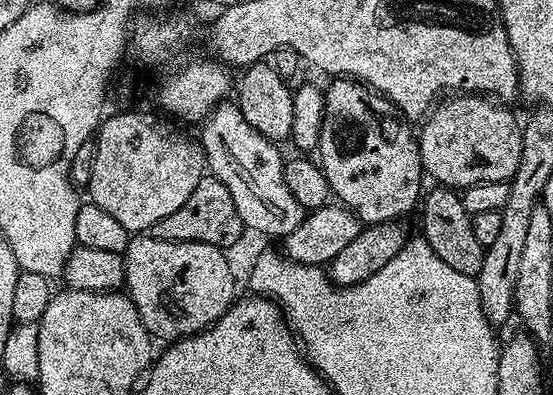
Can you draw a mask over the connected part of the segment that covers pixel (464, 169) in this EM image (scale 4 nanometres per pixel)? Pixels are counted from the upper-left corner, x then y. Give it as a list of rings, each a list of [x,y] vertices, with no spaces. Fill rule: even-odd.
[[[463,92],[458,96],[447,96],[442,99],[422,119],[417,130],[419,155],[423,165],[424,175],[432,178],[432,183],[452,188],[472,186],[478,182],[510,182],[517,172],[517,164],[521,164],[521,129],[520,119],[515,119],[511,110],[506,110],[506,105],[492,100],[490,97],[474,92]]]

